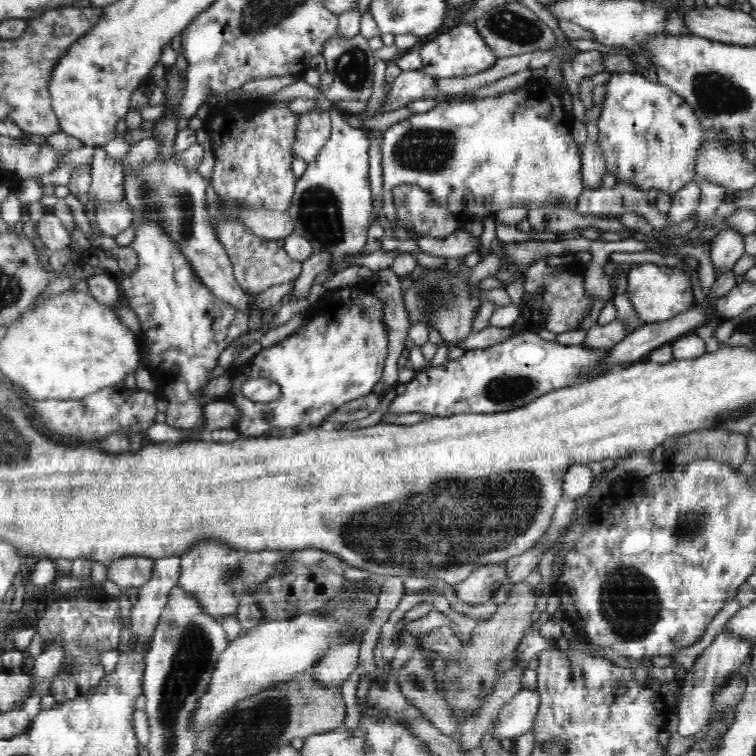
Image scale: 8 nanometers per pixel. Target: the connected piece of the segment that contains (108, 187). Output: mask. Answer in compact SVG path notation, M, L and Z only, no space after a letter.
M96 147L91 160L91 182L88 196L97 202L120 202L125 198L123 190L124 168L119 161L110 158L103 147Z

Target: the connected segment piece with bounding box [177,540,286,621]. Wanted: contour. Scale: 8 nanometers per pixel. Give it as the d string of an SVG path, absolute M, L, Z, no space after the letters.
M201 540L182 553L181 574L177 584L197 598L202 611L221 621L224 616L236 616L242 596L276 576L278 573L275 568L284 560L284 552L234 550L222 541Z

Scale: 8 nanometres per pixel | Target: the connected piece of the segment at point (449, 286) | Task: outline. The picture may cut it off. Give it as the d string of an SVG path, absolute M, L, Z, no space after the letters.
M464 256L446 259L446 268L429 269L422 267L424 276L421 279L412 279L411 283L403 286L402 295L408 312L410 321L421 322L424 326L434 327L440 334L445 345L454 346L466 336L473 332L472 325L478 314L477 308L484 302L481 290L478 296L473 296L472 292L477 288L477 284L469 285L470 269L464 263Z

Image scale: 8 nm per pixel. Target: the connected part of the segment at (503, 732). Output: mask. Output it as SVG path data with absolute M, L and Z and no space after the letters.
M522 689L501 709L493 726L492 735L499 743L500 738L522 736L534 726L539 708L539 692Z

